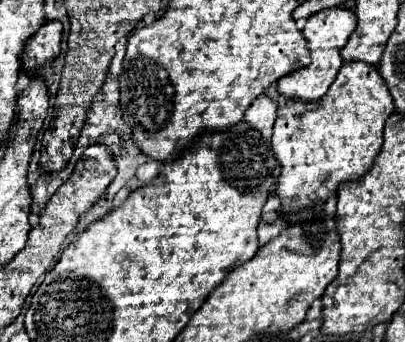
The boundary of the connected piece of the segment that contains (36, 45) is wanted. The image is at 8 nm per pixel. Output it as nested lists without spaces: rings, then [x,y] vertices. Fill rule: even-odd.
[[[46,19],[44,25],[26,41],[22,63],[28,71],[36,71],[32,65],[44,65],[58,57],[60,53],[60,35],[62,23]]]

